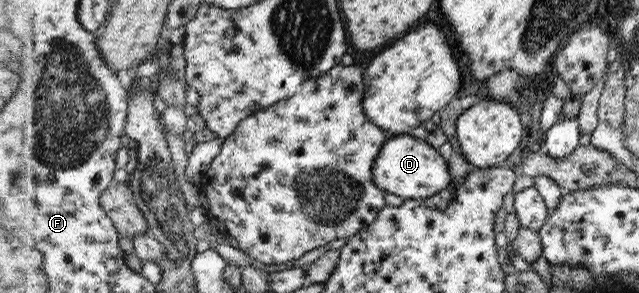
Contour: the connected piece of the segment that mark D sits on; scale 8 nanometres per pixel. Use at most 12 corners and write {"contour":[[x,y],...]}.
{"contour":[[389,139],[375,183],[404,200],[453,185],[425,140]]}

